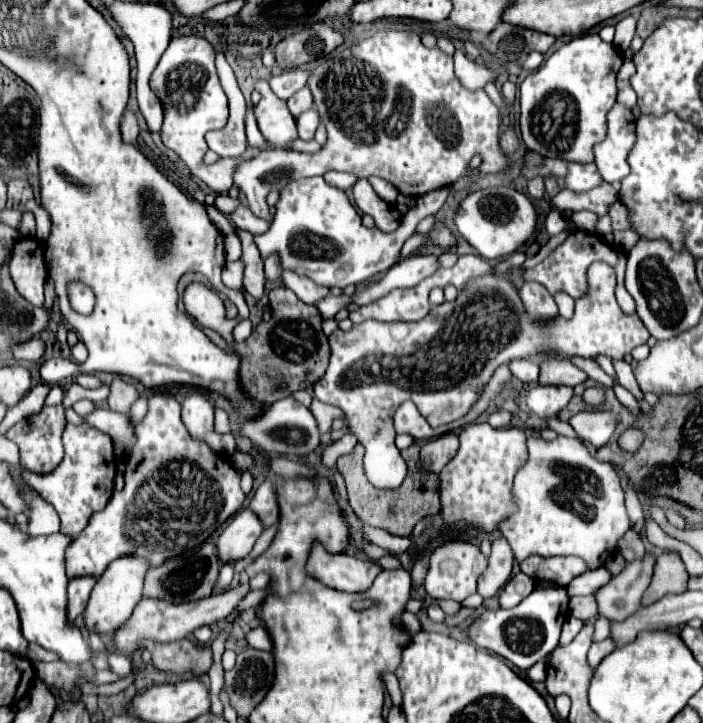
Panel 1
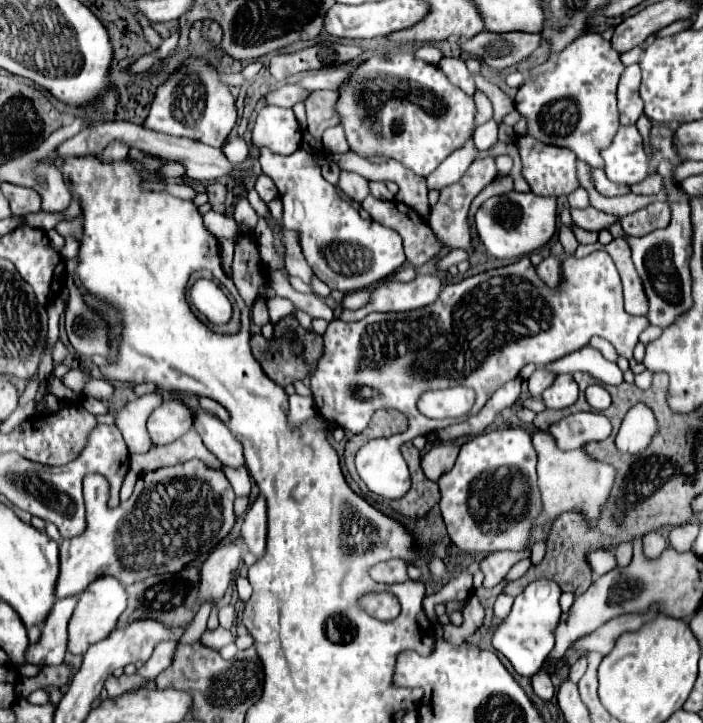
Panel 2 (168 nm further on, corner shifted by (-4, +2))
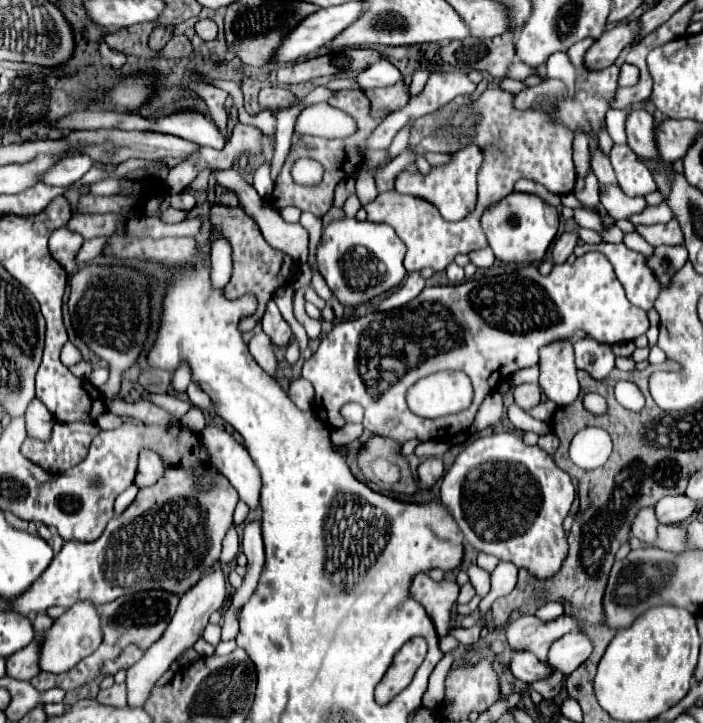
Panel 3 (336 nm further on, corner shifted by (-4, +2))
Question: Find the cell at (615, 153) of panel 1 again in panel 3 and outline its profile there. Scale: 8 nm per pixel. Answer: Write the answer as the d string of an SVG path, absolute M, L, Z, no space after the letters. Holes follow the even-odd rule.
M615 145L611 151L611 165L619 179L619 187L629 195L649 195L657 191L657 183L649 169L637 159L637 155L627 145Z

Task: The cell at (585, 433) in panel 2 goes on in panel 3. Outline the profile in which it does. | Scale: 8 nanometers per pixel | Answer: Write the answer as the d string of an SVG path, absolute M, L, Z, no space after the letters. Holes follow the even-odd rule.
M547 433L547 435L541 435L541 437L539 437L537 445L539 445L539 447L543 447L543 451L545 451L545 453L553 455L553 453L557 451L557 447L559 447L559 439L557 439L557 435Z

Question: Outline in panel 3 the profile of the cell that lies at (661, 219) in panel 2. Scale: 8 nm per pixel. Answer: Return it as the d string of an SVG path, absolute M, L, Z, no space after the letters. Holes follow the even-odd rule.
M671 219L667 225L639 225L637 233L645 237L645 241L653 247L657 245L681 245L683 243L683 233L679 229L679 223Z

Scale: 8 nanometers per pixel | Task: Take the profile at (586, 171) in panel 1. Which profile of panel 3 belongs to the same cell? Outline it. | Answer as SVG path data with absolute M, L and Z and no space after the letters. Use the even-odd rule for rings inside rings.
M601 185L601 205L613 219L629 219L635 213L641 213L647 203L643 197L627 197L617 185Z

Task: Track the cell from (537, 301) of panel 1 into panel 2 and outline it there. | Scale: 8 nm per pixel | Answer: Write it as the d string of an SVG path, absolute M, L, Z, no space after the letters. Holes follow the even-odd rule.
M547 257L547 259L543 259L543 261L535 267L535 271L537 271L539 279L541 279L549 289L555 291L555 287L559 285L559 259Z

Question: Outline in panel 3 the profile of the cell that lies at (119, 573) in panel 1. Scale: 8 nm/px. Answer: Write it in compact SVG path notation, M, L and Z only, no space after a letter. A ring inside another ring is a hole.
M77 603L71 609L67 609L55 623L43 633L41 649L39 649L39 669L45 673L65 673L71 667L75 667L81 659L91 655L101 643L101 631L99 631L99 617L97 617L97 605L93 603Z

